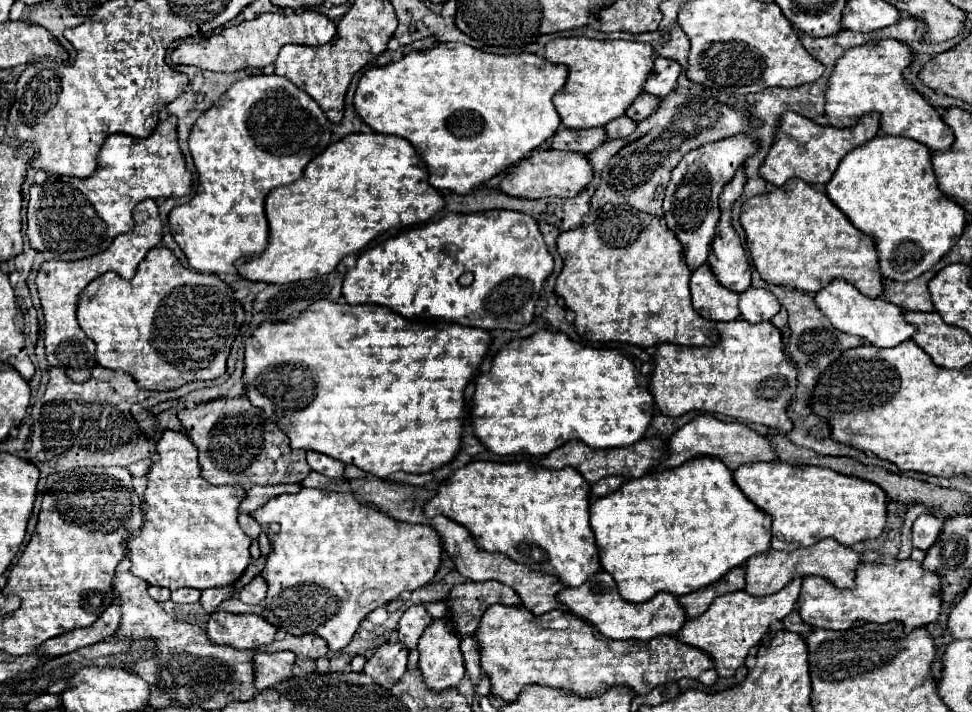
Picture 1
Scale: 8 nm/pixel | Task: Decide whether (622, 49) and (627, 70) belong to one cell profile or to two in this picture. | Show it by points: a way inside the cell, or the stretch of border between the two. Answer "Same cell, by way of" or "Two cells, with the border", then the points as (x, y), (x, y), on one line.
Same cell, by way of (627, 59)

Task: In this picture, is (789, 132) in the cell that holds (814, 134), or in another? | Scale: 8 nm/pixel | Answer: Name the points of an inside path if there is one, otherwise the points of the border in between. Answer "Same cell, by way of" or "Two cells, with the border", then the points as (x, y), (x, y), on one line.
Same cell, by way of (803, 130)

